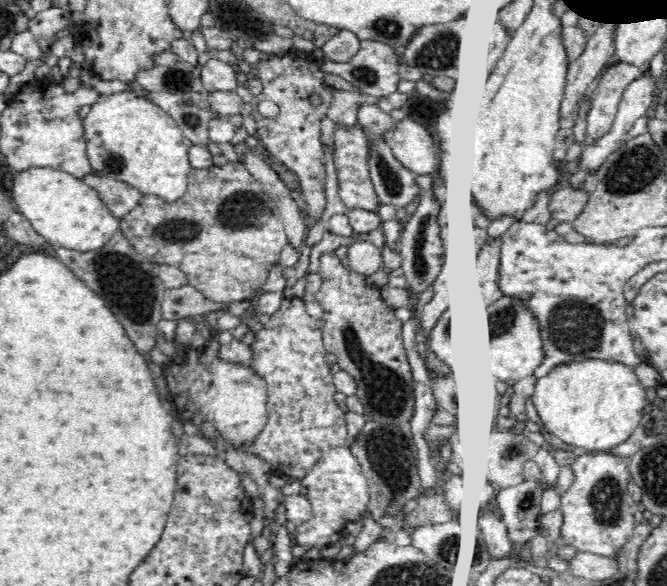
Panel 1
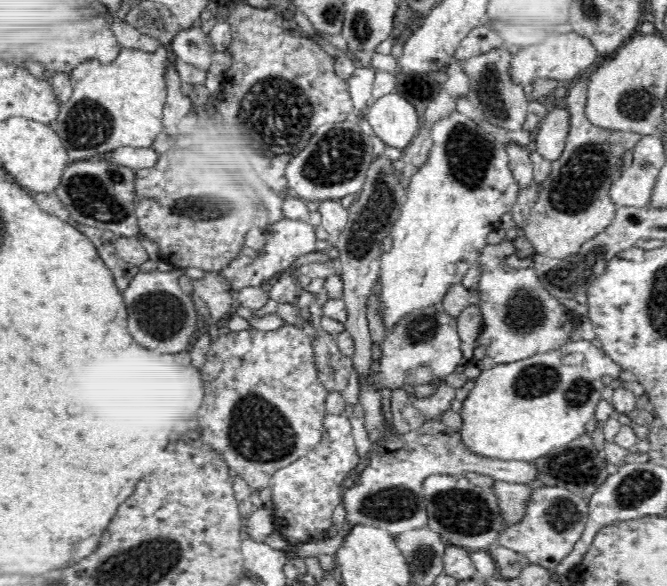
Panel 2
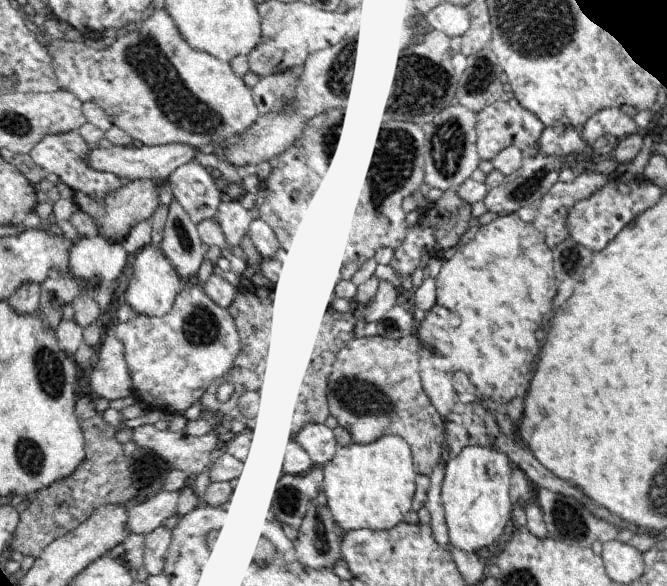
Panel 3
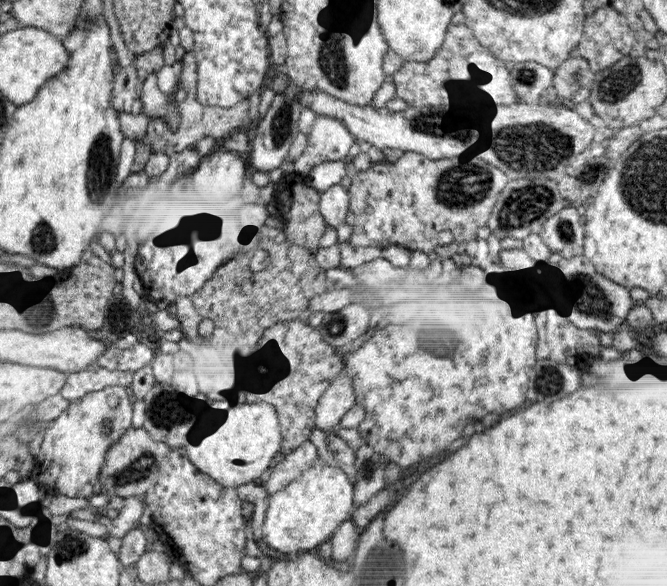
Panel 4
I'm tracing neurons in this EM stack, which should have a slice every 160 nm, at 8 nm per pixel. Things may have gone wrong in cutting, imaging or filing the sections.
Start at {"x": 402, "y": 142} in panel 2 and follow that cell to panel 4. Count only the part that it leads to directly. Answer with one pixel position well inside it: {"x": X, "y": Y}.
{"x": 219, "y": 177}

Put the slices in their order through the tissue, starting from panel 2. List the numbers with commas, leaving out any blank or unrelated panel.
2, 1, 3, 4

